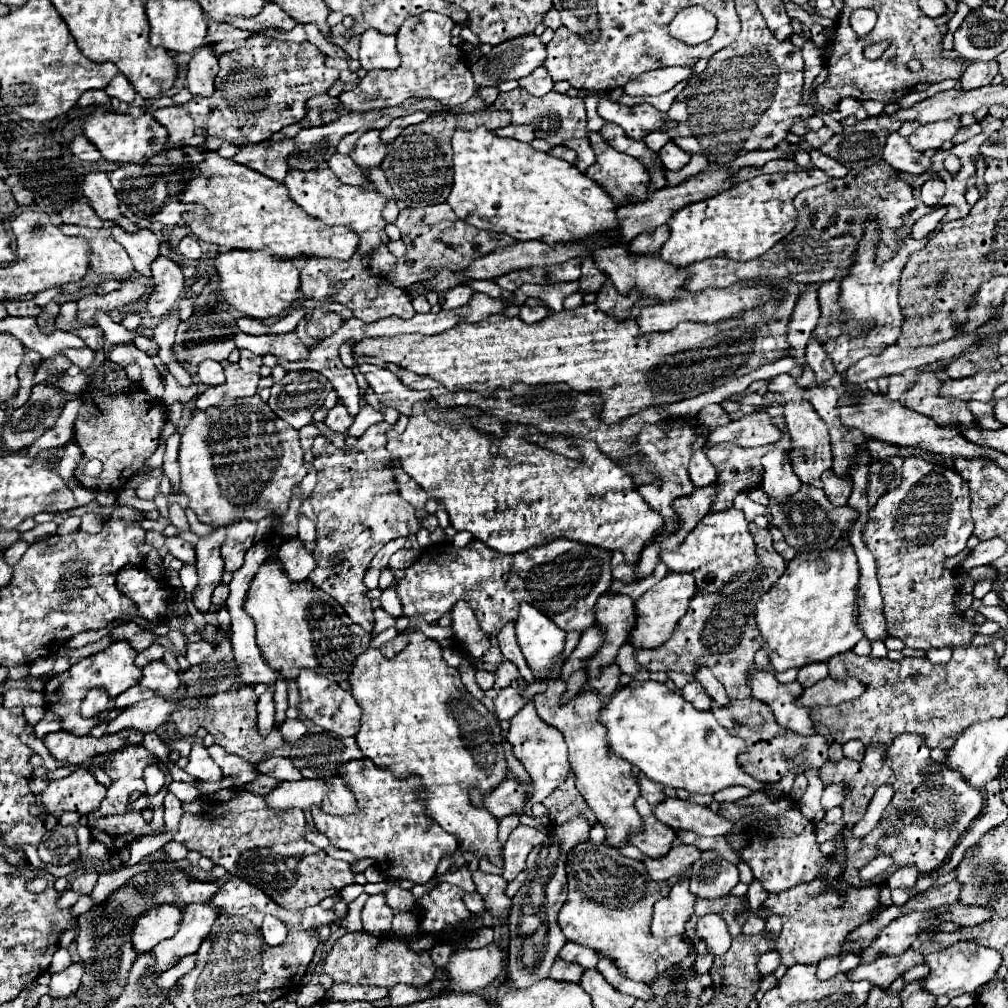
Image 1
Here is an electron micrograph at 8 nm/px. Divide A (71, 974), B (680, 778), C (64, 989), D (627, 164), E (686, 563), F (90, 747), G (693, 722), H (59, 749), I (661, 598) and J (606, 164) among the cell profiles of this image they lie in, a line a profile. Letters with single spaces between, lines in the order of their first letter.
A C
B G
D J
E
F H
I

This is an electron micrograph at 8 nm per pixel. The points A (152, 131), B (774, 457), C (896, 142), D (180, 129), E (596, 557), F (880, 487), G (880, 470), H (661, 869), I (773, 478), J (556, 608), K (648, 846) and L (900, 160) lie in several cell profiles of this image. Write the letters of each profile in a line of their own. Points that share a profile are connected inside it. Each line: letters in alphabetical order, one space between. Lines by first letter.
A
B I
C L
D
E J
F G
H
K

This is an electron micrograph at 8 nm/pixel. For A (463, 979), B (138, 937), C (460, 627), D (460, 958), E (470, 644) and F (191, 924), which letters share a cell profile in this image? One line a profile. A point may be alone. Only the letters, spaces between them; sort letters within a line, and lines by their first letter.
A D
B
C E
F

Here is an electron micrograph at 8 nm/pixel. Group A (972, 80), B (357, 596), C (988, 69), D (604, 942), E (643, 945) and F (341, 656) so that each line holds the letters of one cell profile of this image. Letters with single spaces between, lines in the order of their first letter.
A C
B
D E
F

